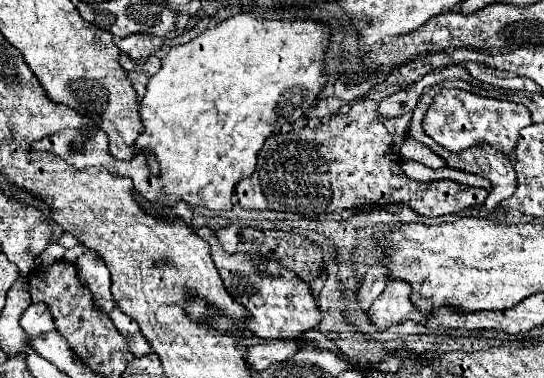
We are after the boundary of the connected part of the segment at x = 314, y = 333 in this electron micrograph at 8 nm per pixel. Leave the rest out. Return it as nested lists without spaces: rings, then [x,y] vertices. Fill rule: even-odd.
[[[312,329],[312,331],[306,331],[304,335],[300,335],[300,339],[308,341],[312,347],[318,347],[318,349],[330,349],[330,351],[336,351],[338,353],[338,347],[334,345],[332,339],[328,339],[322,331],[318,329]]]

